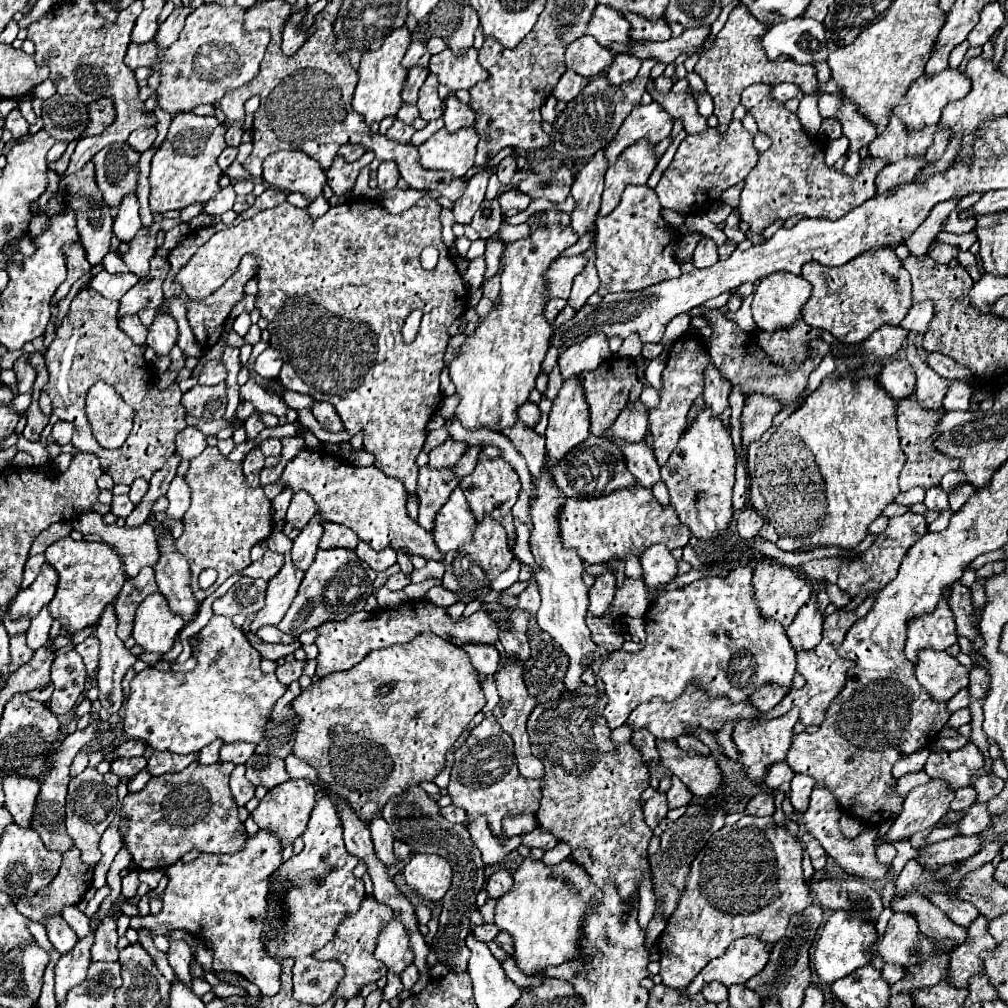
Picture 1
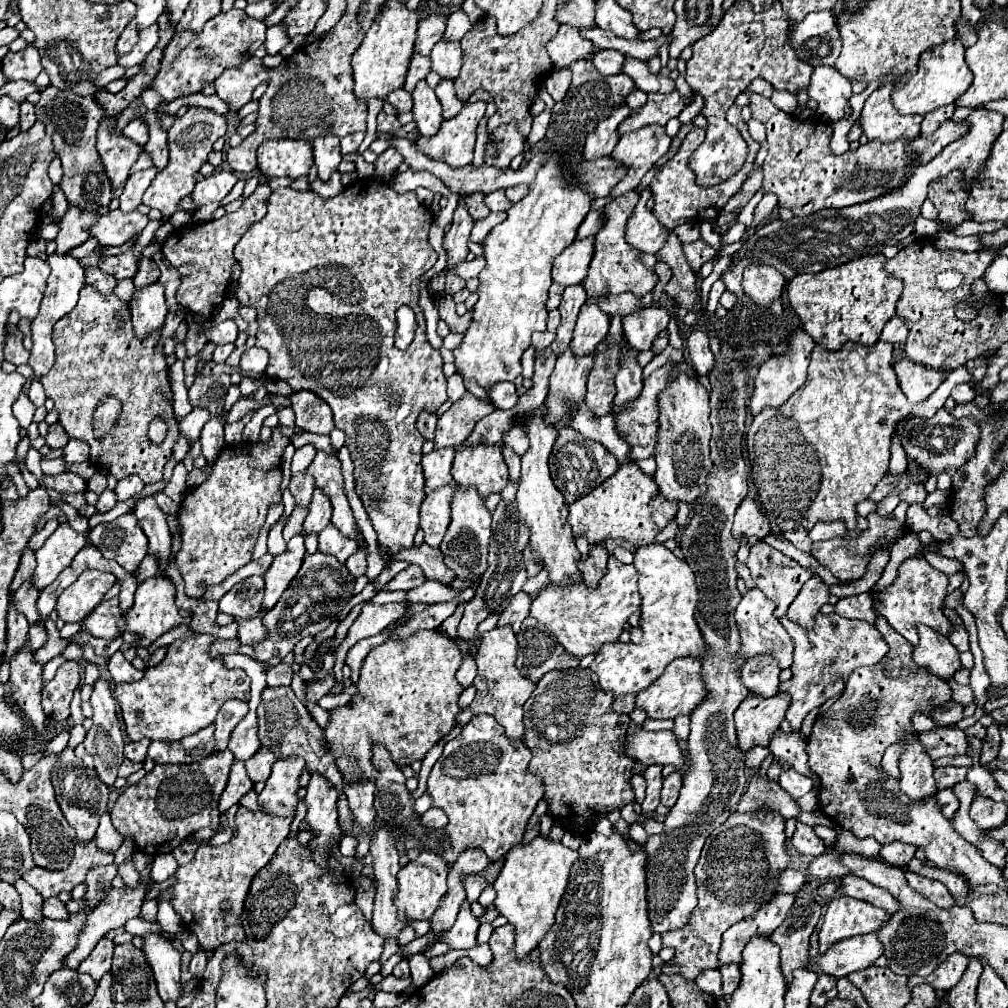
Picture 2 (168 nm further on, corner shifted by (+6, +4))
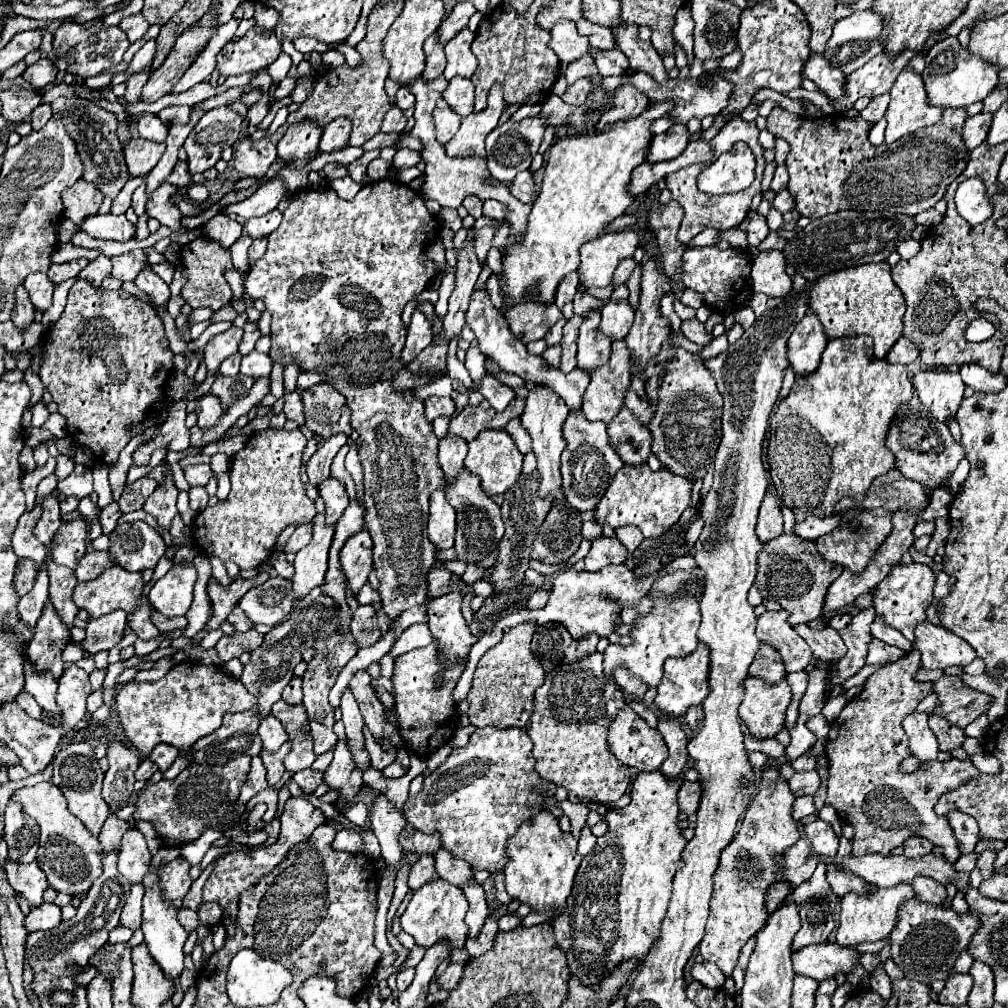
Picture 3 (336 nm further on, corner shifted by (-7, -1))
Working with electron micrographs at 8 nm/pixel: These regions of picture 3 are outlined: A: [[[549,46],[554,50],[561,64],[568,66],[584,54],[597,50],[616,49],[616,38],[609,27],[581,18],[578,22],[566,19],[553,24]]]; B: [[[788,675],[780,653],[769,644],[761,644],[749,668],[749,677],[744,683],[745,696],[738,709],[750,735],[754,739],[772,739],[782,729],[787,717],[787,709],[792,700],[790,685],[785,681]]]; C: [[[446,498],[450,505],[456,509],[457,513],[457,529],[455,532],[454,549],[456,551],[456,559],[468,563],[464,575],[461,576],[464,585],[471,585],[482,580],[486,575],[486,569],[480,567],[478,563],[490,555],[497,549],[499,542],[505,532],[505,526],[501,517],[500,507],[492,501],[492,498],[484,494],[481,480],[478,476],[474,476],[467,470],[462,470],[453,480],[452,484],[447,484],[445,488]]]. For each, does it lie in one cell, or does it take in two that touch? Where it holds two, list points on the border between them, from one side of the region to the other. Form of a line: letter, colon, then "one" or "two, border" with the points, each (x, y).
A: two, border (576, 22), (577, 30), (588, 40), (588, 46), (592, 51)
B: two, border (749, 676), (761, 678), (773, 685), (782, 680), (784, 681)
C: one

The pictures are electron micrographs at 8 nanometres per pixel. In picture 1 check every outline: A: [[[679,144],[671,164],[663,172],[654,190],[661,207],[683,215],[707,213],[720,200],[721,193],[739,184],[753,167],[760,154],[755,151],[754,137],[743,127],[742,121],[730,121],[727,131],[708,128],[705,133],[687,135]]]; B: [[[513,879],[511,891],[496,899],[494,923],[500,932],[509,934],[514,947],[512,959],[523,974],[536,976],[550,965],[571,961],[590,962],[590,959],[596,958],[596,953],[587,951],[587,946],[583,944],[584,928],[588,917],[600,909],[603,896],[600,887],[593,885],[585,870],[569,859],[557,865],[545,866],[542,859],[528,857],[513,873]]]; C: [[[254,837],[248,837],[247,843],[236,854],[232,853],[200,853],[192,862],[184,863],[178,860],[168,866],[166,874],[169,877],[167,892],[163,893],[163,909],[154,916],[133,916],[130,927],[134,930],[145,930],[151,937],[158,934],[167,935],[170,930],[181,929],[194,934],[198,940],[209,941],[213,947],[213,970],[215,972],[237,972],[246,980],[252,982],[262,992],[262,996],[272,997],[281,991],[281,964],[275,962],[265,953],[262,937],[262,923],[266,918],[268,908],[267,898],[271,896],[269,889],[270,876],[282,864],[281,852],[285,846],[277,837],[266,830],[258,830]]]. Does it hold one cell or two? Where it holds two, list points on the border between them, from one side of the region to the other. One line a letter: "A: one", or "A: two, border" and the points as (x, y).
A: one
B: one
C: one

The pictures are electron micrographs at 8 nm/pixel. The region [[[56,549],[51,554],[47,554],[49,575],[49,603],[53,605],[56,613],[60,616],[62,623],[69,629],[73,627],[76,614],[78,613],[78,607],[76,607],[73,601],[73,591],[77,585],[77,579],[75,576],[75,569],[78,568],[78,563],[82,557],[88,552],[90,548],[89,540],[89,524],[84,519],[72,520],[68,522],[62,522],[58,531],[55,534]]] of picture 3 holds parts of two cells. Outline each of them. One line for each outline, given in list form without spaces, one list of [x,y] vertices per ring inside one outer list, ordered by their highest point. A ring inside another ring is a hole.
[[[84,519],[62,522],[55,534],[56,549],[51,559],[56,565],[75,571],[90,548],[89,524]]]
[[[47,554],[49,575],[49,603],[53,605],[56,613],[60,616],[62,623],[69,629],[73,627],[78,607],[73,601],[73,591],[77,585],[75,571],[64,566],[56,565]]]

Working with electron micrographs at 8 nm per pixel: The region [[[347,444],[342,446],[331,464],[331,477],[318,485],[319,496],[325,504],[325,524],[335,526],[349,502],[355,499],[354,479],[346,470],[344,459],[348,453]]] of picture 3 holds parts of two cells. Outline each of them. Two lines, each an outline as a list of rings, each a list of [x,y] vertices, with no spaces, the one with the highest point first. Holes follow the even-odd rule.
[[[345,444],[339,449],[338,453],[336,453],[331,464],[331,477],[333,477],[333,479],[339,479],[340,483],[344,484],[348,498],[351,501],[355,499],[355,484],[354,479],[352,479],[344,465],[344,459],[348,451],[349,447]]]
[[[330,477],[320,483],[317,490],[325,504],[325,524],[335,526],[350,502],[345,486],[339,479]]]

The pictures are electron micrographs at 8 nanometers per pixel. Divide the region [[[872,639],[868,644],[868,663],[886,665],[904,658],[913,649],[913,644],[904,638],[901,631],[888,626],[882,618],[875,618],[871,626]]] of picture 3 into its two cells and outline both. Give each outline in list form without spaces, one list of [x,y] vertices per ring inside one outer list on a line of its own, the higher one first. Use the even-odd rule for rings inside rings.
[[[875,618],[871,626],[872,638],[879,639],[879,641],[900,648],[905,653],[913,649],[913,644],[904,638],[901,631],[895,630],[895,627],[888,626],[882,618]]]
[[[875,638],[870,640],[867,647],[868,663],[876,663],[876,665],[886,665],[899,661],[905,655],[905,651],[900,650],[900,648],[889,646]]]

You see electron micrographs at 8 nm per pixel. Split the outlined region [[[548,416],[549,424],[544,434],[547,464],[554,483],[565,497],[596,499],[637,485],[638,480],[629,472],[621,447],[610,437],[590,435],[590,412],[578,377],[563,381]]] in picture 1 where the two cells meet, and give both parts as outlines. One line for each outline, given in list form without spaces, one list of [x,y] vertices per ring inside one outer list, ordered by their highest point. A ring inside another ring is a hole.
[[[578,377],[563,381],[563,387],[559,391],[559,395],[552,401],[552,409],[548,416],[549,424],[544,434],[546,436],[547,464],[555,464],[590,435],[590,412]]]
[[[589,435],[585,441],[572,448],[560,462],[549,464],[554,483],[565,497],[596,499],[608,496],[619,489],[629,489],[637,485],[638,480],[627,468],[626,458],[610,437]]]

